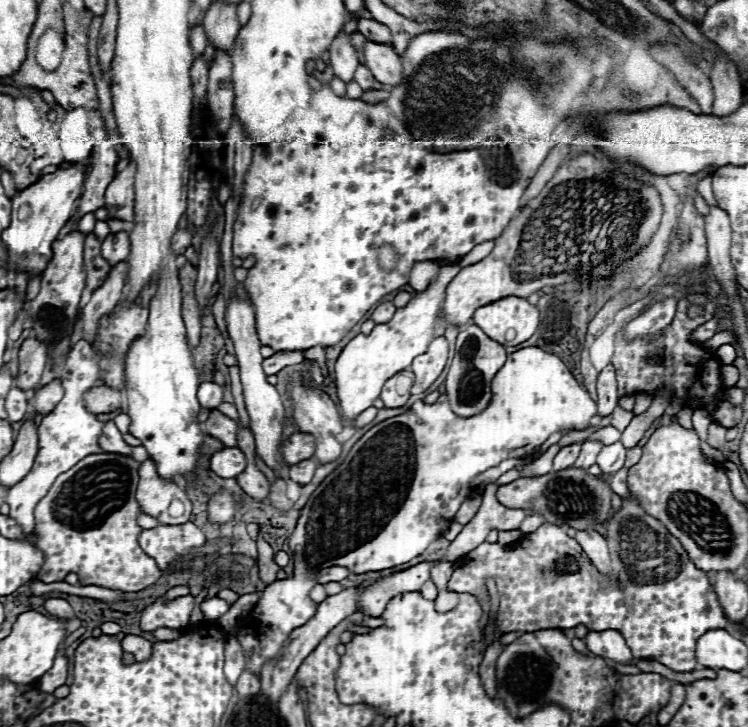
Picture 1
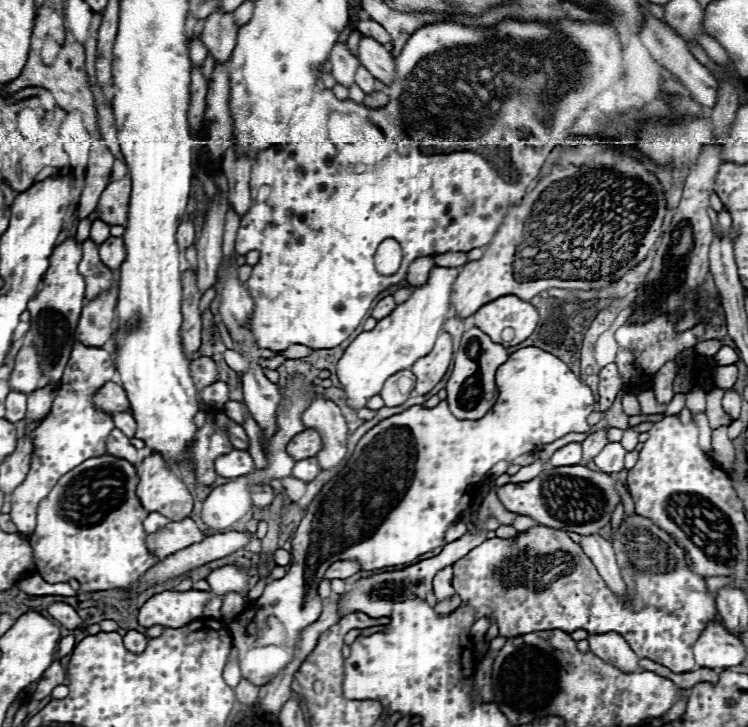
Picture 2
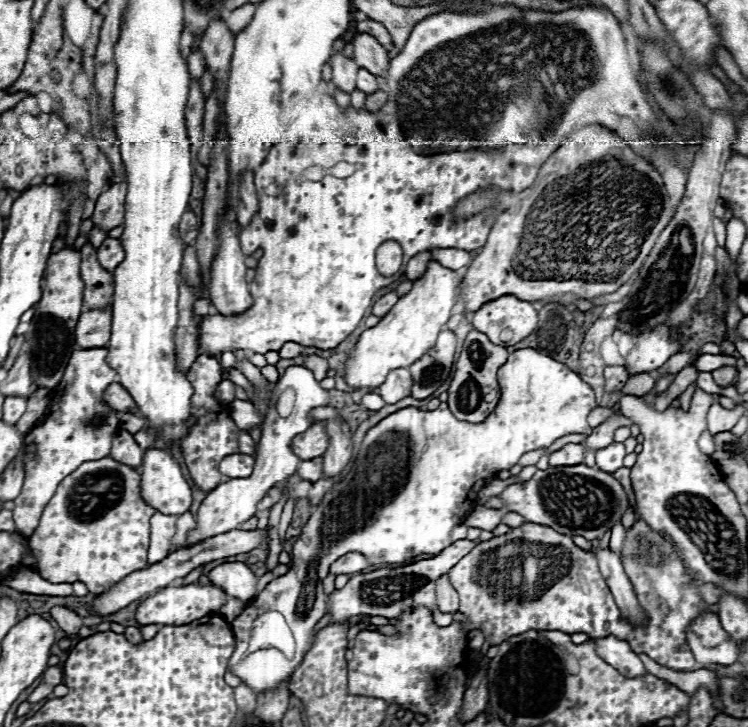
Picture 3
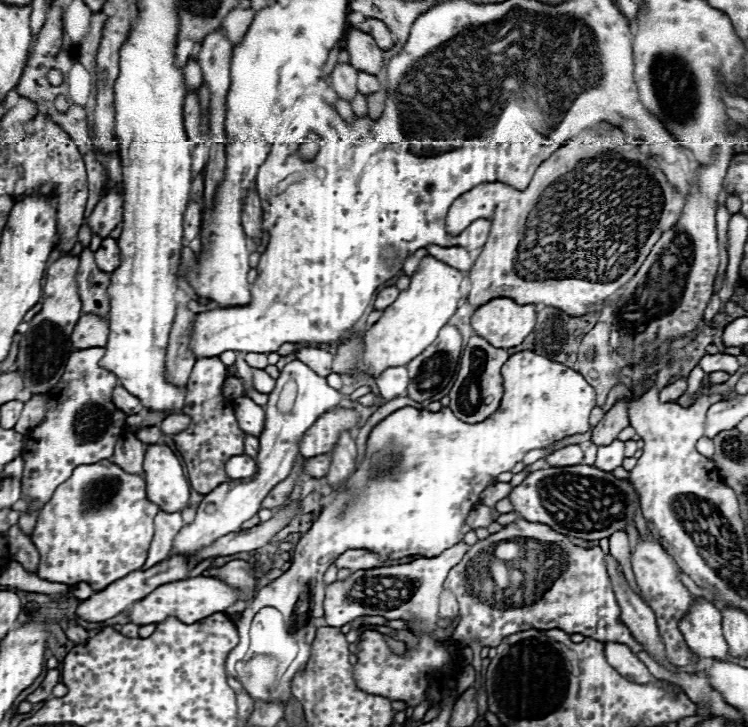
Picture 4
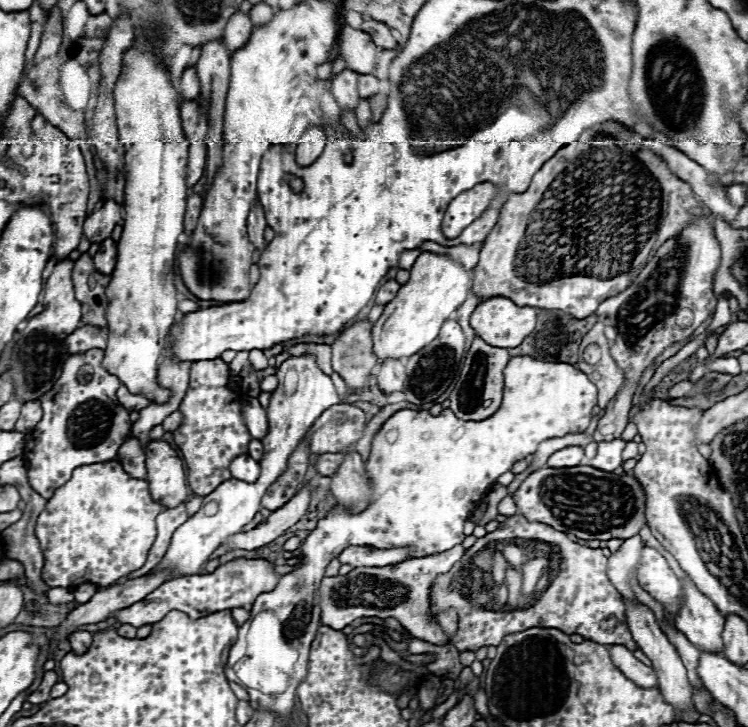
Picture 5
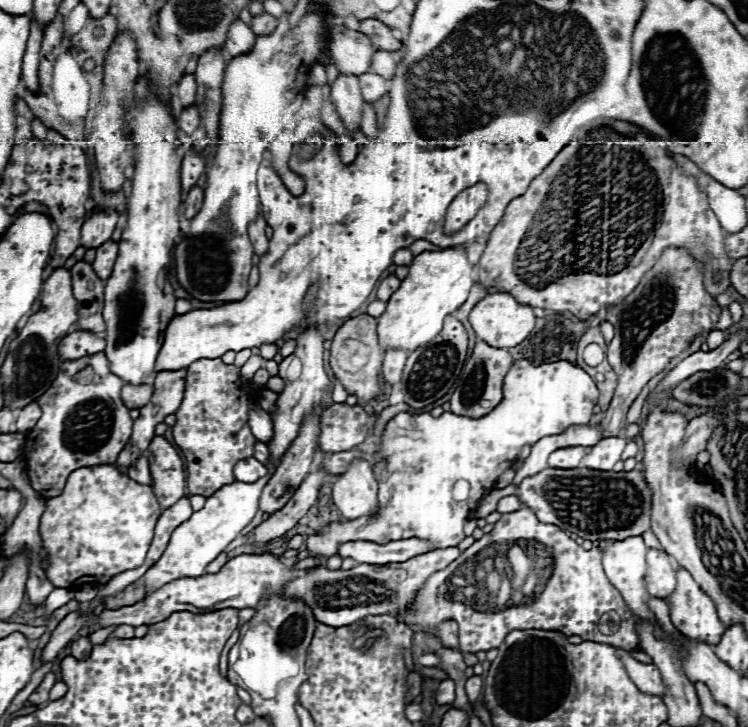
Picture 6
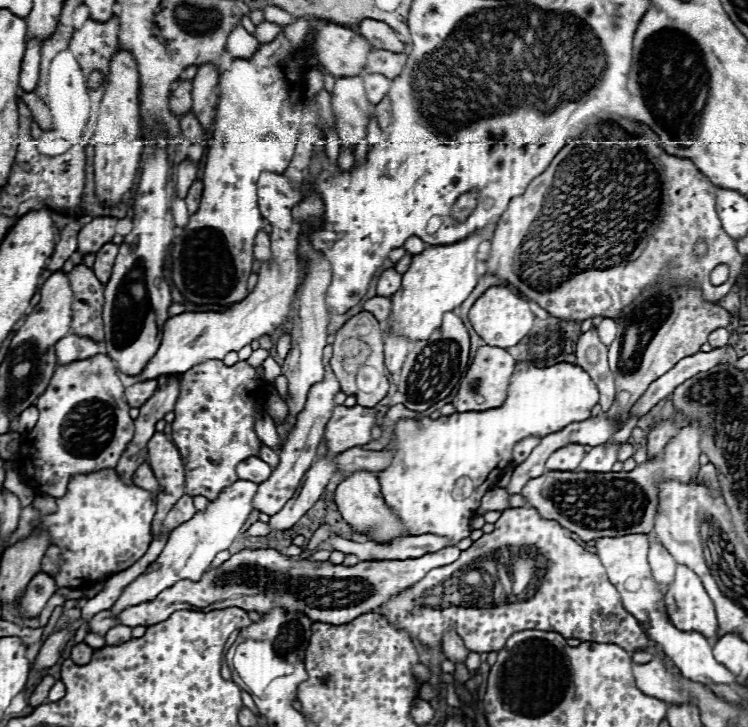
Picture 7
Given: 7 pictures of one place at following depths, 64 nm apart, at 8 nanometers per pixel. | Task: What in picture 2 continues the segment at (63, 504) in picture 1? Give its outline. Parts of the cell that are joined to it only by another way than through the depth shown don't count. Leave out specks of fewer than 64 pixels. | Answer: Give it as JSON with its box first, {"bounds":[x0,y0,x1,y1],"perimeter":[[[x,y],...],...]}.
{"bounds":[30,454,156,592],"perimeter":[[[108,454],[66,472],[38,506],[38,526],[30,534],[36,572],[50,584],[76,578],[84,592],[122,590],[138,582],[156,558],[146,552],[142,522],[148,512],[136,498],[136,486],[136,466]]]}

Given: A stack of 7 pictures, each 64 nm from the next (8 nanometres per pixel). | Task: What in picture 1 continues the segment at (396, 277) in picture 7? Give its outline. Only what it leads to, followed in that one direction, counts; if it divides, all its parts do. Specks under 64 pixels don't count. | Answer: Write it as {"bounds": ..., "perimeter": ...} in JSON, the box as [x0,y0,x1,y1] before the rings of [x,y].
{"bounds":[372,302,396,324],"perimeter":[[[384,302],[384,304],[380,304],[380,306],[374,310],[374,314],[372,314],[372,320],[374,320],[376,324],[388,322],[388,320],[394,316],[394,312],[396,312],[394,304],[392,304],[392,302]]]}

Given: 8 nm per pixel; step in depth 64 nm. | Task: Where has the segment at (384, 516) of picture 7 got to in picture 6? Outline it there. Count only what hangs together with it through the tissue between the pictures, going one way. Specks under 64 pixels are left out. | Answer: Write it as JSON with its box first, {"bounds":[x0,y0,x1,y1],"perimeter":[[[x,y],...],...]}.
{"bounds":[332,458,378,520],"perimeter":[[[356,458],[332,486],[332,500],[344,520],[356,520],[372,514],[378,506],[378,482],[374,480],[372,466]]]}

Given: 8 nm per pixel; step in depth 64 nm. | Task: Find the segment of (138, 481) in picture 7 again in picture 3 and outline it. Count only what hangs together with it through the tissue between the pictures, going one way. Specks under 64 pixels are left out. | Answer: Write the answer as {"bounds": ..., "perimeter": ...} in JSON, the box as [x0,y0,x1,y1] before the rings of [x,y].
{"bounds":[110,430,142,468],"perimeter":[[[118,430],[114,434],[114,442],[112,442],[112,450],[110,456],[118,462],[124,462],[132,468],[138,468],[142,464],[142,450],[140,446],[134,442],[132,434],[128,434],[126,430]]]}

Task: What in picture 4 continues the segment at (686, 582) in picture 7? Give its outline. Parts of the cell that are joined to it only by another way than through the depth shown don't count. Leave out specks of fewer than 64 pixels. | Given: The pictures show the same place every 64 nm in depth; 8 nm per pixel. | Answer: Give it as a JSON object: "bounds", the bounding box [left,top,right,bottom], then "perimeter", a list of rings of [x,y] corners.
{"bounds":[680,598,732,662],"perimeter":[[[696,598],[690,612],[682,618],[680,630],[686,638],[686,644],[698,658],[712,658],[724,662],[732,660],[720,624],[720,610],[712,602]]]}

